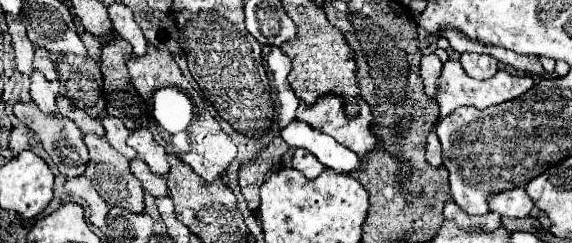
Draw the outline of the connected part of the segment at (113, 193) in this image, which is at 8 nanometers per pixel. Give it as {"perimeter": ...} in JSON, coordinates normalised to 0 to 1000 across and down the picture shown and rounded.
{"perimeter":[[[149,551],[145,584],[156,617],[156,675],[149,700],[149,724],[159,741],[163,774],[177,798],[177,815],[191,840],[191,848],[212,848],[233,872],[250,872],[250,774],[247,749],[226,708],[226,658],[215,650],[215,634],[208,634],[205,617],[194,617],[198,601],[170,551]]]}

